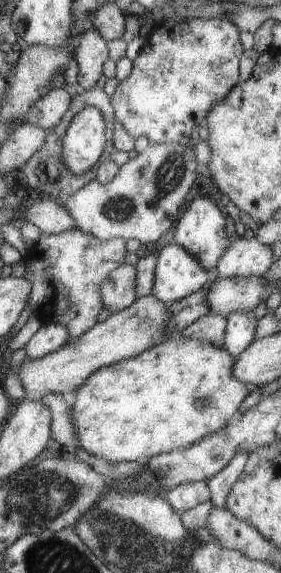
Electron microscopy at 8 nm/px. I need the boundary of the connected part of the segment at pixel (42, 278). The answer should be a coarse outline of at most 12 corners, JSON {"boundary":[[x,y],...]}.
{"boundary":[[42,232],[22,277],[66,343],[95,327],[123,238]]}

